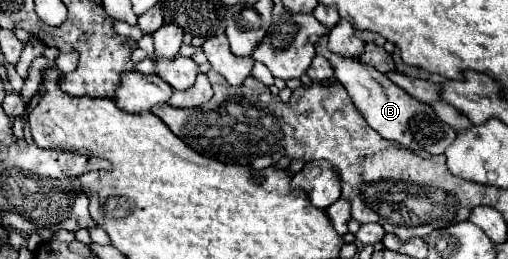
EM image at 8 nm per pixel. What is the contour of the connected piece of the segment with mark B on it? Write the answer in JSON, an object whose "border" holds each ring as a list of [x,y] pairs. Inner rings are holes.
{"border":[[[323,37],[321,43],[317,45],[317,53],[325,55],[331,61],[331,65],[335,69],[335,79],[345,85],[353,105],[365,117],[367,125],[373,131],[377,131],[383,139],[395,141],[411,151],[427,151],[433,155],[443,155],[445,149],[455,141],[457,133],[433,113],[431,105],[425,105],[425,103],[413,99],[409,93],[405,93],[401,87],[391,83],[375,67],[363,65],[359,59],[343,59],[343,57],[331,53],[327,49],[327,37]]]}

